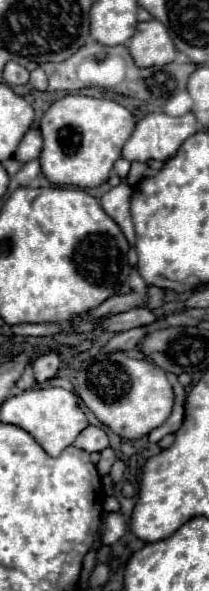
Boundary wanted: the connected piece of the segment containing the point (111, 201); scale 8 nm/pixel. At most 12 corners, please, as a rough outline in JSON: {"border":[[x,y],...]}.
{"border":[[120,184],[100,198],[102,208],[136,244],[130,213],[132,188]]}

